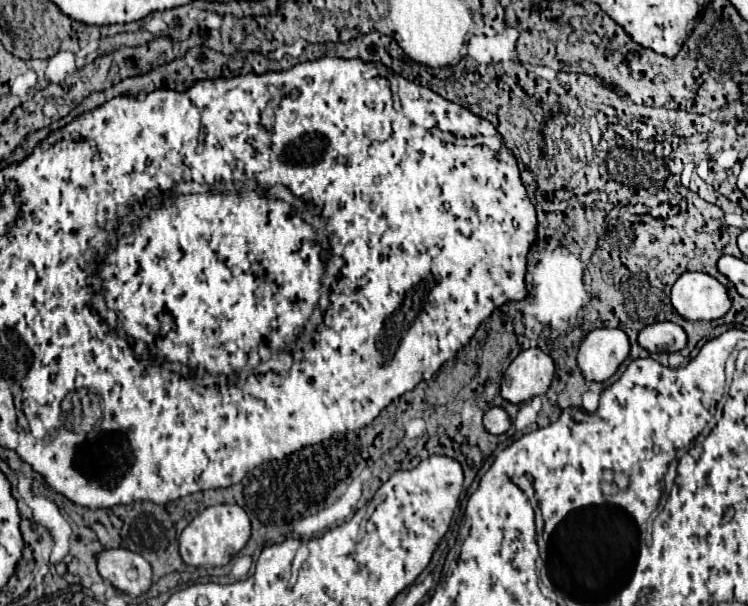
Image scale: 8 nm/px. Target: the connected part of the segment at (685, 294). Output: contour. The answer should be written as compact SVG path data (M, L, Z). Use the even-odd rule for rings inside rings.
M684 272L672 286L672 306L684 320L708 322L722 318L732 302L726 288L710 274Z

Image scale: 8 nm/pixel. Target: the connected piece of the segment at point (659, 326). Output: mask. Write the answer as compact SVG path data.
M656 322L638 334L638 344L650 354L672 354L686 346L686 332L674 322Z

